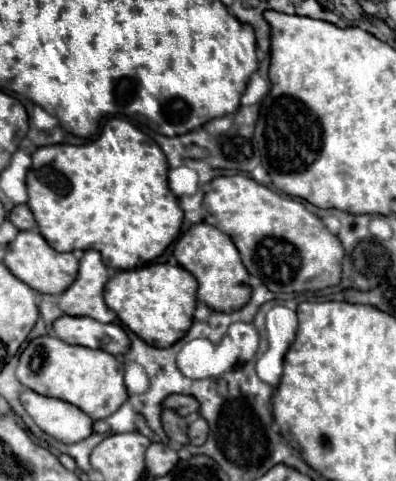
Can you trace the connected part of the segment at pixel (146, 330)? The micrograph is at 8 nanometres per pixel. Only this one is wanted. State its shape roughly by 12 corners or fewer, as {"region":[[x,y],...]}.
{"region":[[186,268],[116,272],[108,308],[144,342],[170,348],[194,322]]}

